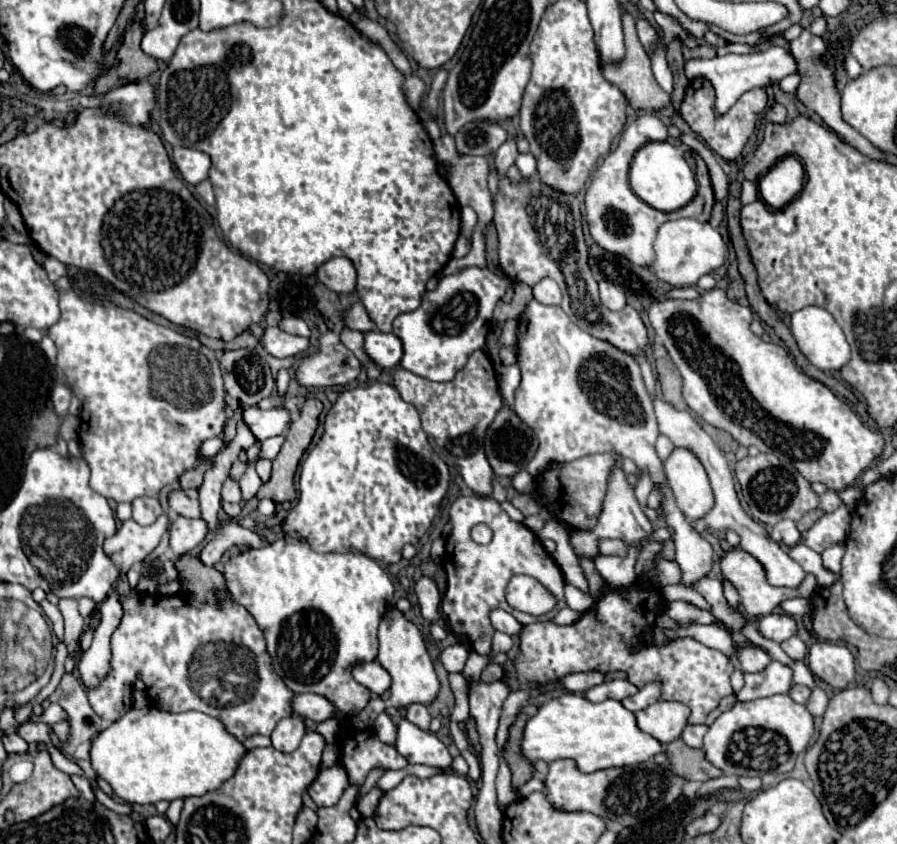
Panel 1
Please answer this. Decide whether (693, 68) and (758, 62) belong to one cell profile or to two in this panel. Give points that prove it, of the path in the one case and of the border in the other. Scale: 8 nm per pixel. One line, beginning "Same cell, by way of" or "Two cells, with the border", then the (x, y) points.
Same cell, by way of (711, 64)

